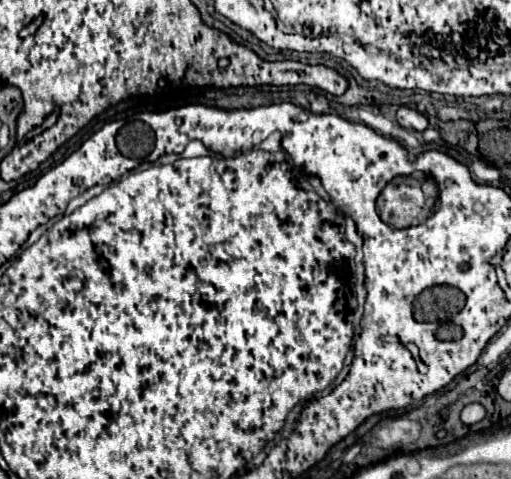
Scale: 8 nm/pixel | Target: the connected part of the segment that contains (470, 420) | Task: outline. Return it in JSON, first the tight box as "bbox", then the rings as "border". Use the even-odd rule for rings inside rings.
{"bbox":[462,404,486,426],"border":[[[468,404],[464,410],[462,410],[462,422],[466,426],[472,426],[476,422],[480,422],[482,418],[486,416],[486,410],[482,404]]]}

